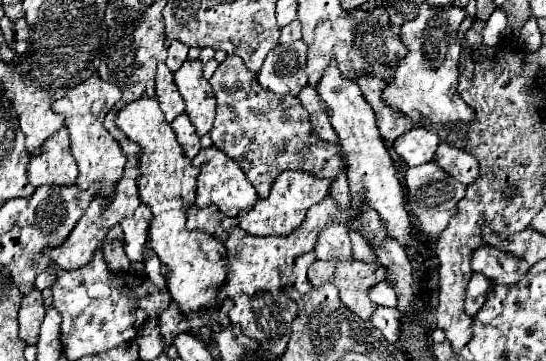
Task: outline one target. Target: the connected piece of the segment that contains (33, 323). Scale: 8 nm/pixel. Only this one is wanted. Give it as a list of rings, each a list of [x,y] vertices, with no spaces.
[[[34,287],[28,295],[22,295],[22,303],[20,303],[20,311],[18,311],[18,325],[20,325],[18,335],[20,335],[20,339],[34,345],[42,319],[44,319],[42,295]]]

